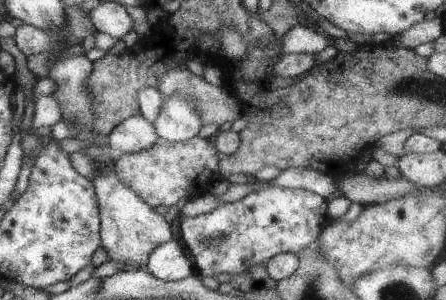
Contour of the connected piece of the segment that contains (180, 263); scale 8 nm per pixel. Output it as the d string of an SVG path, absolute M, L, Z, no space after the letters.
M177 240L159 244L147 256L147 270L155 278L175 282L193 275L193 264Z

